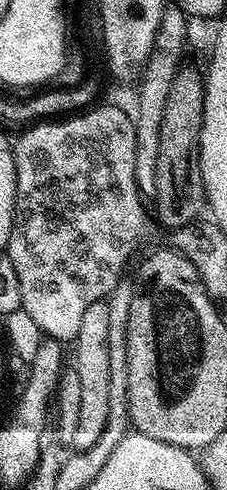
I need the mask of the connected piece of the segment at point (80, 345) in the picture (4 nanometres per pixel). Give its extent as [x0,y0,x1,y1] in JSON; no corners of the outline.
[71,299,111,452]

